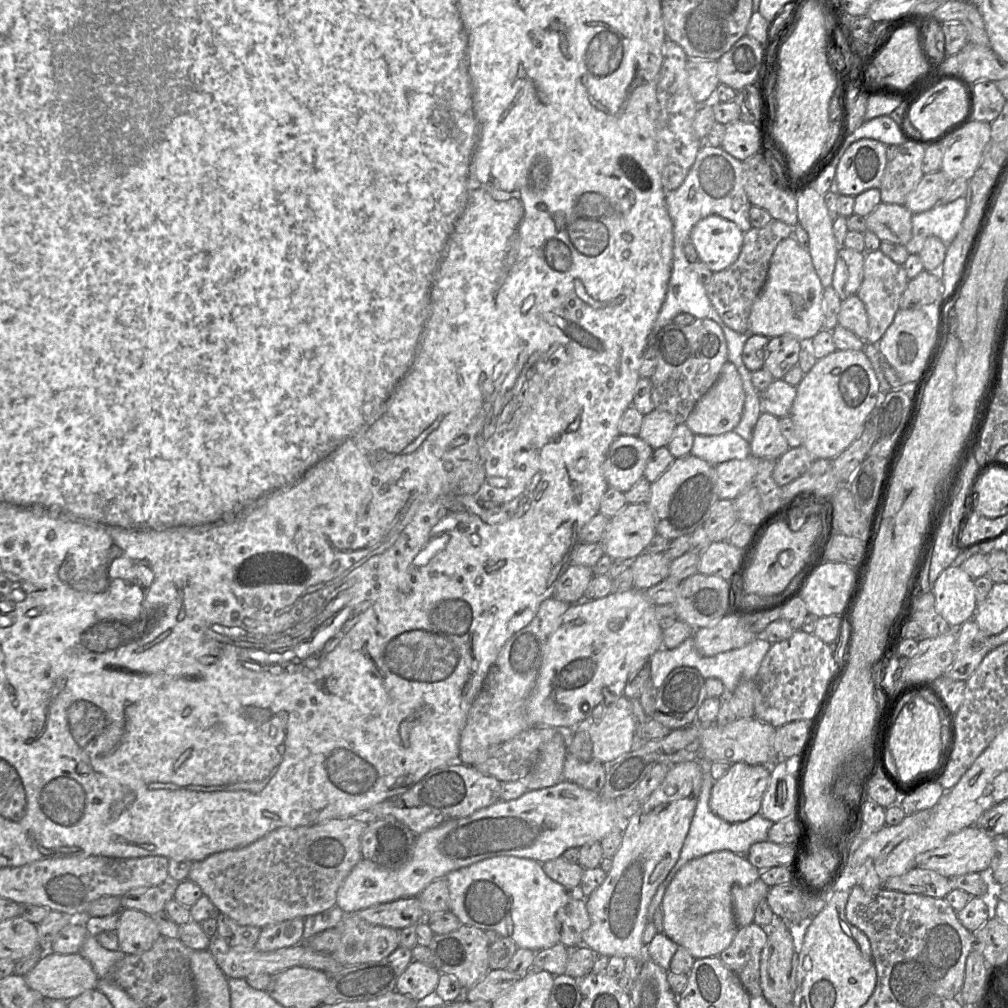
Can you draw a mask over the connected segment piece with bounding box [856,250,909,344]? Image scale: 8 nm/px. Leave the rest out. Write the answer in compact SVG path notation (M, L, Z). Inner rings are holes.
M880 250L865 253L864 277L856 295L864 303L868 316L869 334L866 343L879 343L900 309L900 300L908 282L903 265L896 264Z

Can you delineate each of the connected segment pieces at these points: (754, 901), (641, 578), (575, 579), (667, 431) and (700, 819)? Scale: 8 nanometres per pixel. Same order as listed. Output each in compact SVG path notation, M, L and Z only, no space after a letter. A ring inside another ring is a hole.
M760 878L750 885L733 885L731 902L738 927L754 922L756 907L761 900L766 899L769 889L770 887Z
M642 553L630 561L633 572L633 586L639 590L647 590L669 575L671 561L661 553Z
M570 564L558 578L552 597L569 604L580 602L592 577L590 567Z
M654 409L649 414L644 415L638 436L653 449L667 447L676 426L677 423L670 413Z
M698 759L696 761L699 761L702 765L703 778L695 812L689 827L689 831L685 837L680 856L665 880L658 886L657 891L651 900L647 913L648 922L653 922L654 912L656 909L660 908L666 888L684 864L700 856L722 850L729 850L738 855L746 856L753 844L767 840L768 830L774 824L770 820L763 817L760 813L756 813L748 820L735 823L729 823L717 816L710 808L710 796L714 784L714 780L711 778L709 772L710 762L703 761L703 759Z

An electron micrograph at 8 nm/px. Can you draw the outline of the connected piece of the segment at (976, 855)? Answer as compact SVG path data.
M977 826L967 827L949 836L942 846L919 854L915 866L933 870L947 878L988 871L994 853L994 838Z

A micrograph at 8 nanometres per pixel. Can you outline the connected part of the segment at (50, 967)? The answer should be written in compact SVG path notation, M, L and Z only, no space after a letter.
M48 950L24 976L29 987L44 997L71 1000L85 991L96 989L98 977L90 962L81 954L58 954Z

